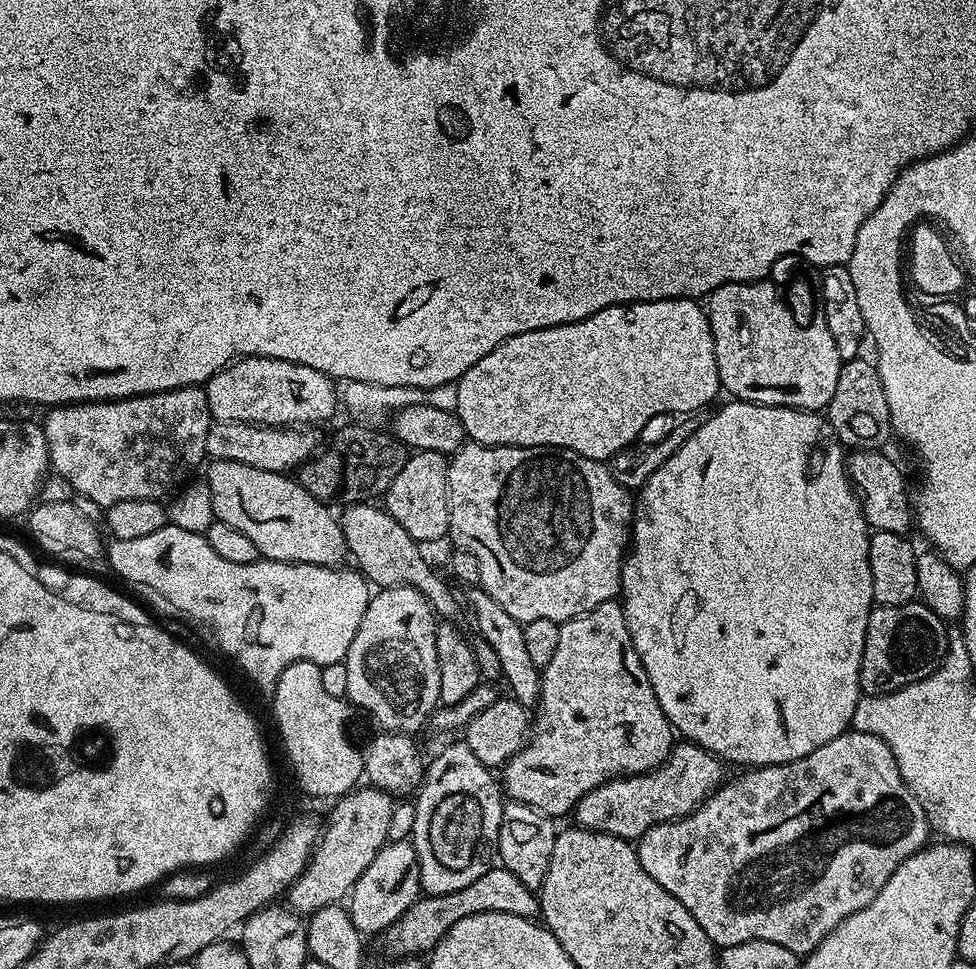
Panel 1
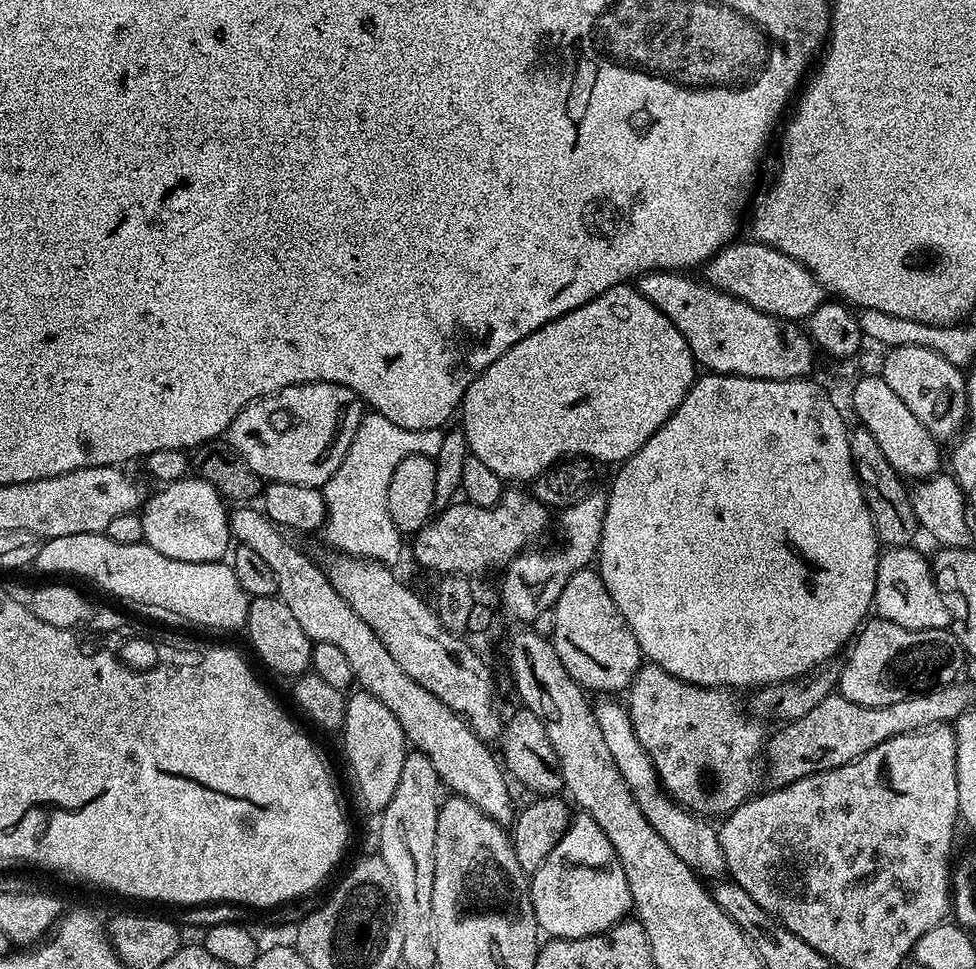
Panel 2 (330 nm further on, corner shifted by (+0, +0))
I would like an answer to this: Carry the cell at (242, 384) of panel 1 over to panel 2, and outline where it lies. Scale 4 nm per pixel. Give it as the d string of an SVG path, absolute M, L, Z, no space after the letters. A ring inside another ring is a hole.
M295 384L270 396L252 401L234 418L228 427L226 440L233 452L244 460L246 466L265 481L277 484L297 484L323 489L327 482L342 466L342 458L354 442L354 434L360 421L366 415L366 405L356 393L341 384Z

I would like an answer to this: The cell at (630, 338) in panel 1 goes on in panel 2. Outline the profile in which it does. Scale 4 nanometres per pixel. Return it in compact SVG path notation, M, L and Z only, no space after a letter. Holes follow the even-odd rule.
M631 283L619 284L606 290L598 298L578 306L578 310L570 310L546 322L541 328L534 330L534 334L526 334L522 342L510 346L506 354L490 362L490 366L486 366L486 370L482 370L482 374L478 374L478 378L474 378L474 382L470 382L466 390L462 405L462 416L464 412L462 431L468 443L469 453L482 458L482 462L486 462L486 466L490 466L490 470L494 470L494 474L498 474L505 482L511 482L511 480L531 482L538 474L542 474L553 464L565 458L587 458L593 462L601 462L600 460L623 462L630 459L676 413L678 406L686 398L686 394L697 379L697 362L692 356L686 338L678 334L678 326L674 326L674 322L670 322L670 318L666 318L662 310L658 310L648 301L640 293L639 287Z

